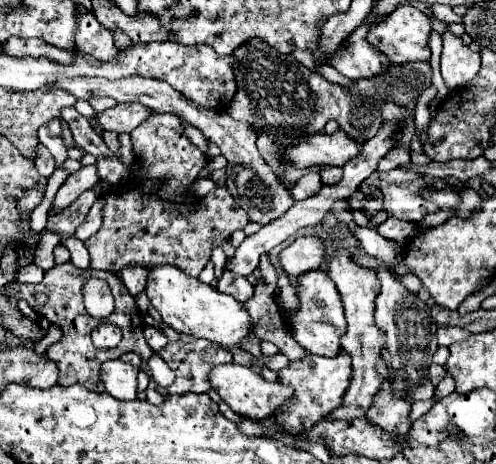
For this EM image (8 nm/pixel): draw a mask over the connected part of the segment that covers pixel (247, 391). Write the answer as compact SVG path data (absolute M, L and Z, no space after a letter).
M236 362L216 366L210 374L210 384L236 414L242 414L248 418L268 418L278 406L282 406L292 396L292 388L282 386L280 382L268 382L260 374L252 372L248 366L242 366Z

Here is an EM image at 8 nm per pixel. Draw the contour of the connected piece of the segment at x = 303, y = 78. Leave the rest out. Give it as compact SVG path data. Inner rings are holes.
M260 38L244 42L232 52L232 56L236 58L234 74L238 90L228 106L228 114L234 120L252 122L252 126L256 126L256 146L260 146L260 154L264 154L268 166L276 170L278 178L284 174L284 162L276 156L276 146L292 146L292 142L300 142L300 138L308 138L308 134L318 134L324 130L328 120L336 120L350 138L366 142L380 130L380 108L386 102L406 106L418 100L422 90L432 86L430 62L408 62L404 66L392 64L376 78L354 80L352 86L342 88L336 82L328 82L318 72L308 70L292 56L276 54L276 50Z

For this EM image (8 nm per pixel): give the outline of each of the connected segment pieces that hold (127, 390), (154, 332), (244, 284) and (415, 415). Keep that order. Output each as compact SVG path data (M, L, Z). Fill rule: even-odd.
M108 360L102 364L100 378L106 386L106 392L118 400L136 398L136 374L138 370L122 360Z
M148 326L144 330L144 338L146 338L146 342L148 342L148 346L152 350L162 350L166 346L166 342L168 342L166 336L164 336L164 332L158 330L158 328L154 328L154 326Z
M224 272L222 278L218 280L216 288L222 294L230 294L238 302L244 302L252 296L252 284L244 276L238 276L238 274L232 274L232 272Z
M432 398L430 400L424 400L424 402L416 402L412 404L412 414L410 414L410 422L416 422L418 418L422 418L430 408L432 408Z

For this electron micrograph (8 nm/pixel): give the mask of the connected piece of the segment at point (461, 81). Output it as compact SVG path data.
M452 32L442 34L442 78L448 88L466 86L480 70L480 54L462 42L462 38Z

